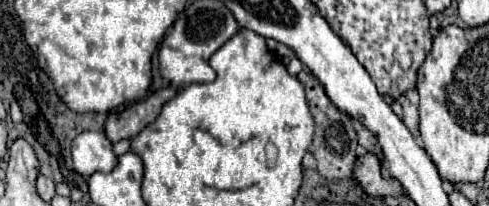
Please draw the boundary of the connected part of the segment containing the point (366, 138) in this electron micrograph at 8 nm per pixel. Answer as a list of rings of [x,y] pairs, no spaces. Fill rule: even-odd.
[[[359,126],[357,130],[357,136],[359,136],[359,144],[367,148],[367,152],[373,152],[377,156],[381,156],[381,146],[377,146],[377,138],[371,130],[367,130],[365,126]]]

